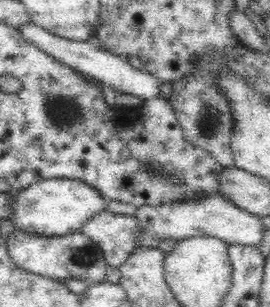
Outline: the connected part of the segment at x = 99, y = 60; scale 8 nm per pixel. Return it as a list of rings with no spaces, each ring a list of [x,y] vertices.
[[[32,21],[20,23],[17,29],[21,37],[28,44],[39,48],[44,54],[55,58],[58,62],[74,68],[78,73],[97,79],[103,85],[110,85],[118,92],[138,96],[141,100],[149,100],[154,95],[162,97],[162,90],[160,89],[158,78],[152,76],[146,70],[135,69],[122,56],[112,54],[108,51],[103,52],[103,50],[98,50],[92,41],[74,42],[73,40],[67,40],[67,38],[60,38],[44,30],[41,26],[34,24]]]

